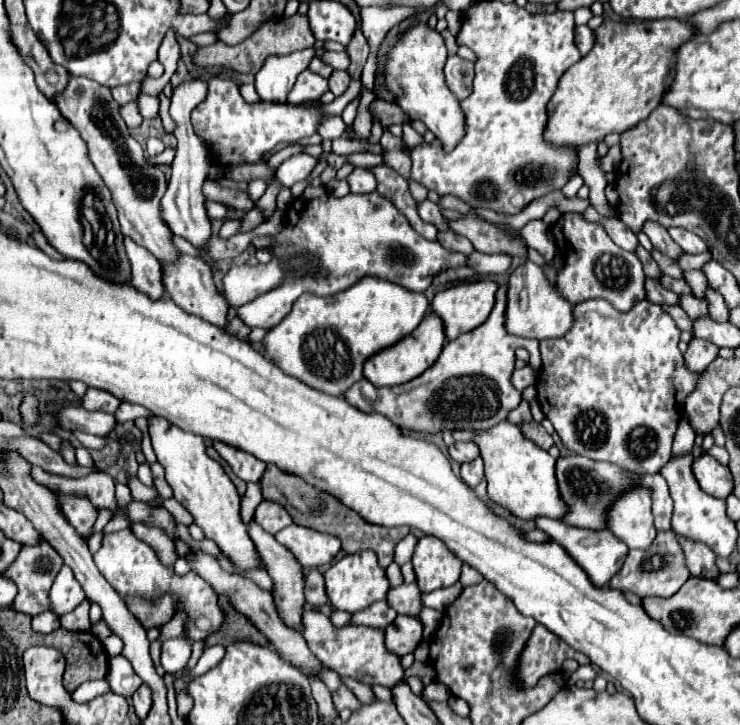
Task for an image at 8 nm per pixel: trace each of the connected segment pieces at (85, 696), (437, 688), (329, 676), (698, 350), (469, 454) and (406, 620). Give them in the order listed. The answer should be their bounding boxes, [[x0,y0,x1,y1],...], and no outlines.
[[73,679,111,703],[421,681,449,703],[321,669,341,691],[685,339,717,373],[449,441,479,465],[385,615,423,657]]

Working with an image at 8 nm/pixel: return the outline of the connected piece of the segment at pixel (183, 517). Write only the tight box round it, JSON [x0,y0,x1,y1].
[161,497,193,525]

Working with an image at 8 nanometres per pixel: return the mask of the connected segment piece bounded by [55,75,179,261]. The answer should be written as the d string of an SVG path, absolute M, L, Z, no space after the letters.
M71 75L63 95L55 97L55 105L59 107L61 115L79 131L79 135L83 135L89 159L113 195L121 233L151 251L159 261L175 259L179 249L173 245L171 229L167 223L163 223L163 215L159 211L161 197L167 191L167 179L159 165L145 159L141 143L131 137L129 127L121 117L121 105L113 99L111 89L105 89L101 83L93 83L93 79L89 81L85 77Z

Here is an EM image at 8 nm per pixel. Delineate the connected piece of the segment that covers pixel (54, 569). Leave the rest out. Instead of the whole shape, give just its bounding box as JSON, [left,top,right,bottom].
[3,543,63,615]

